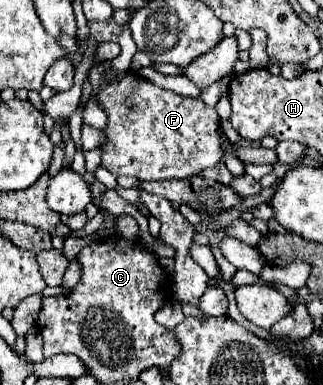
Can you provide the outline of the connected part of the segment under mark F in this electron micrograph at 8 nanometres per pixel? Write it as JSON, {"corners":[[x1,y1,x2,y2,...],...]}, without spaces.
{"corners":[[126,71,118,83,102,87,102,91,98,93,98,101,108,113,108,125,104,129,108,135,108,141,102,145,104,149,102,165,116,177,132,175,132,177,138,177,140,181,186,179,222,161,222,149,218,139,220,123,218,123,216,109,204,105,200,97,194,99,194,97,184,97,184,95,166,91,142,79,136,71]]}

